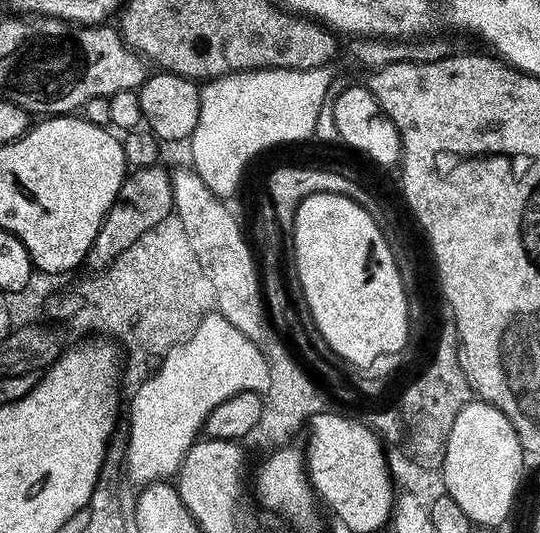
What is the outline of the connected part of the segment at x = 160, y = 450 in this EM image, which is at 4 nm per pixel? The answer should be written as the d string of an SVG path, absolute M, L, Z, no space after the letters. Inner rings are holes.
M211 314L201 319L198 330L186 342L175 347L168 355L162 357L156 373L151 376L139 394L131 399L127 419L130 422L130 444L127 457L127 474L140 484L148 484L168 479L176 475L181 467L183 456L198 441L209 413L223 400L235 396L244 390L264 392L269 384L268 368L259 349L233 324Z

